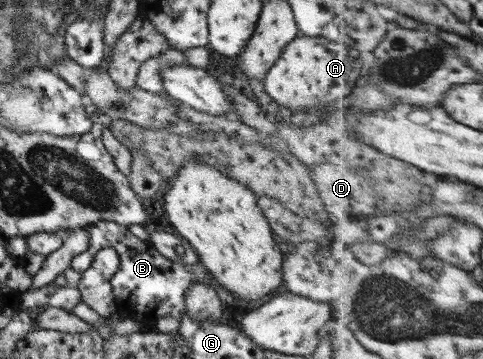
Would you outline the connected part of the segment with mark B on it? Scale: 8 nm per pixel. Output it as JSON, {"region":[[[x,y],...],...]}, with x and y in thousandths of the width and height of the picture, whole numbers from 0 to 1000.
{"region":[[[199,616],[176,630],[186,649],[176,699],[147,719],[145,744],[161,763],[172,760],[190,730],[193,713],[213,691],[234,691],[244,710],[242,755],[230,769],[230,816],[236,836],[236,861],[255,886],[294,900],[313,914],[323,889],[344,877],[369,894],[385,872],[379,827],[395,786],[418,788],[447,813],[468,811],[435,769],[424,741],[412,727],[400,738],[369,735],[337,716],[308,671],[288,669],[275,657],[259,627],[234,616]]]}

